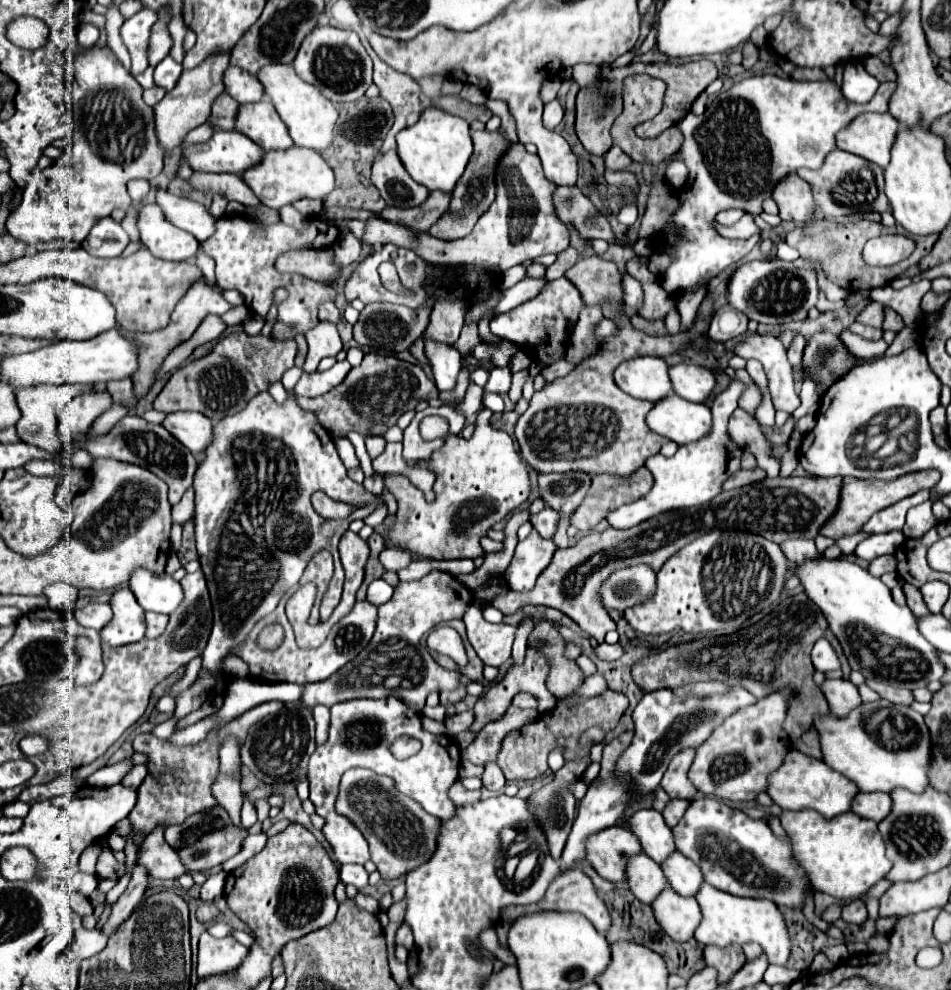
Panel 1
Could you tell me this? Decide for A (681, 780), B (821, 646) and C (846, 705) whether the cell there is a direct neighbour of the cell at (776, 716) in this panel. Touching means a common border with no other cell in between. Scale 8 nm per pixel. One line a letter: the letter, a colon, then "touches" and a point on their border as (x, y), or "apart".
A: touches (689, 770)
B: apart
C: apart

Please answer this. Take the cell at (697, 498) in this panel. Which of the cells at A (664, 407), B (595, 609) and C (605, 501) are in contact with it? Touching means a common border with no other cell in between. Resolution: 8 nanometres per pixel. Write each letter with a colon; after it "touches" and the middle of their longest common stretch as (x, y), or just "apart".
A: touches (706, 433)
B: touches (666, 511)
C: touches (640, 497)

